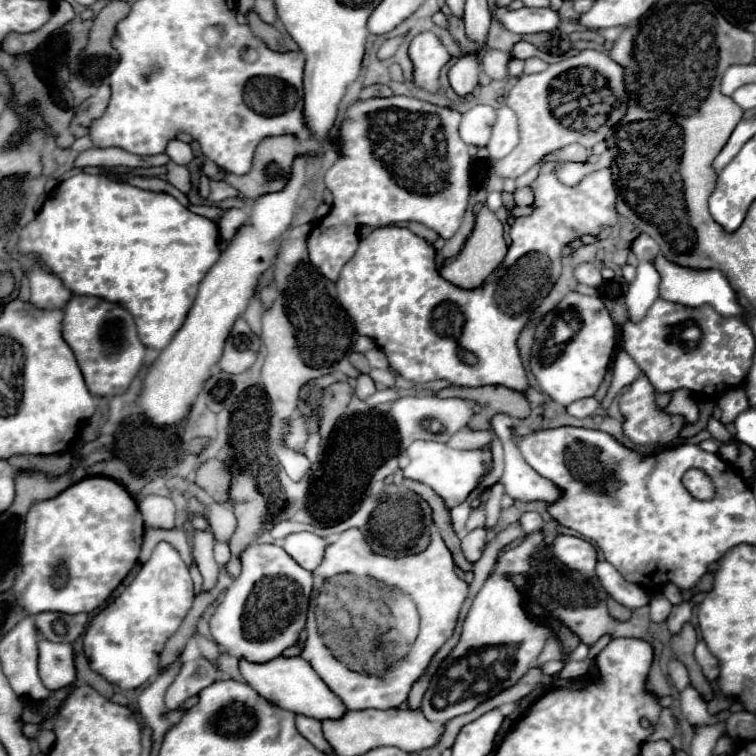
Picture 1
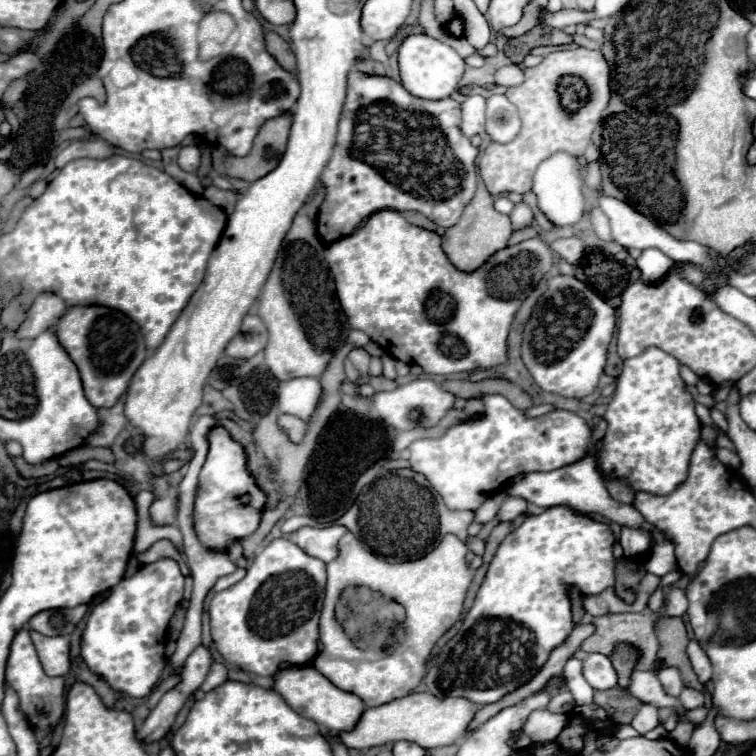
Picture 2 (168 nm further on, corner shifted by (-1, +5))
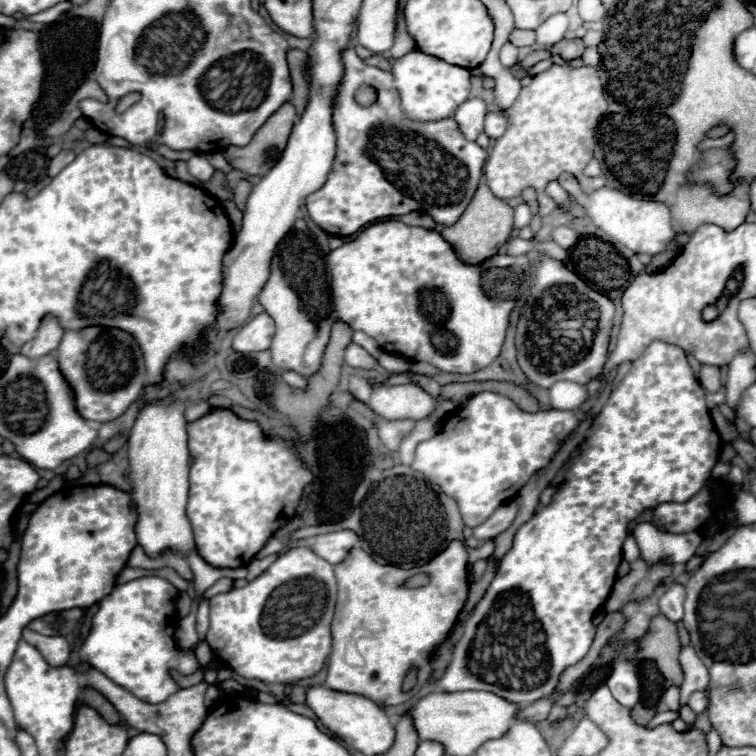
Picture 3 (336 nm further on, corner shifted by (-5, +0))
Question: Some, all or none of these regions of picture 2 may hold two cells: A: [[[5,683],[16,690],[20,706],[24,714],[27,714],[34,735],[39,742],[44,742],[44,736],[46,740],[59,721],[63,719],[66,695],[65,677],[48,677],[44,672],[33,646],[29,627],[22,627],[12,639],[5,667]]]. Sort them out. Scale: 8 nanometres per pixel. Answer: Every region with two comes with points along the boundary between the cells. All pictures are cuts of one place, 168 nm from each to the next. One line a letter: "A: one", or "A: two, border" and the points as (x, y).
A: one

